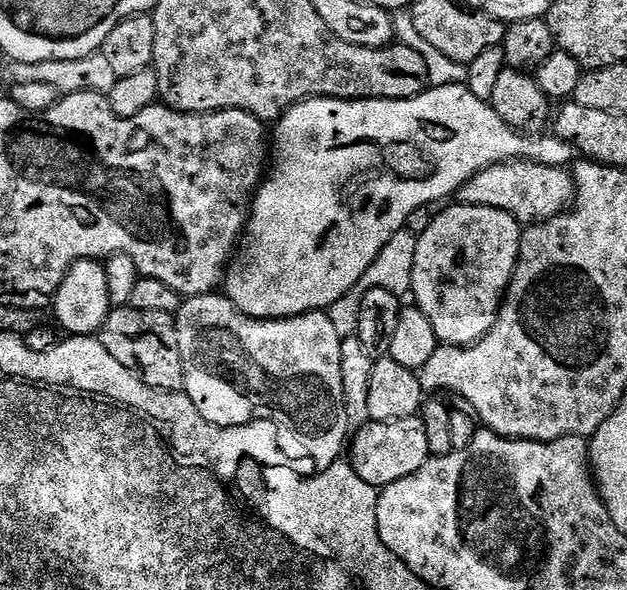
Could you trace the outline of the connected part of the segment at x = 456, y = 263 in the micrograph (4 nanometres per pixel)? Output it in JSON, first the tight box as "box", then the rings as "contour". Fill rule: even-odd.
{"box":[412,204,523,345],"contour":[[[451,204],[451,209],[439,212],[428,231],[418,234],[416,263],[412,263],[413,304],[424,315],[436,331],[443,345],[474,345],[496,323],[502,298],[514,277],[518,252],[522,242],[523,226],[503,209],[476,207],[475,205]]]}

